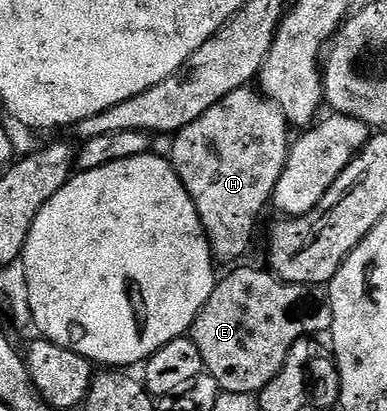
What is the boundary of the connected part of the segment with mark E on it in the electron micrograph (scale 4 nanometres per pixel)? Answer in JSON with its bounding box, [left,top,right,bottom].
[189,269,331,394]

